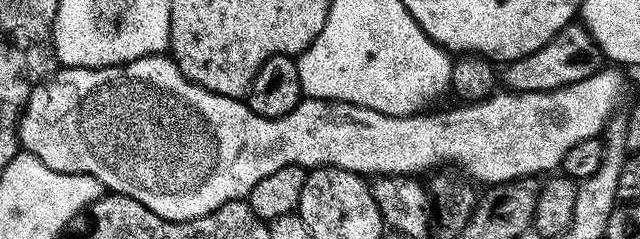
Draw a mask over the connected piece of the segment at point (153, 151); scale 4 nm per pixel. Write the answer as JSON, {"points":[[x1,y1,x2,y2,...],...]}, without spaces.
{"points":[[153,55,151,57,139,57,128,61,124,65,107,65,101,69,69,69,60,67,47,79,33,88,32,94,24,104,24,111,20,115,18,126,18,145,25,154,37,157,46,167,50,167,59,173,85,173,100,181,105,190,113,193,121,193,127,197,133,197,138,203,142,203,154,215,158,215,167,221,189,221,195,217,206,215,218,207,222,207,227,201,239,201,247,198,248,193,254,187,254,183,266,179,266,175,274,175,278,167,287,165,302,165,305,167,319,167,322,165,337,165,343,169,349,169,361,175,403,174,420,175,423,169,435,170,444,167,449,161,449,166,463,171,473,182,488,181,489,186,498,185,502,181,514,181,518,177,530,177,533,175,547,174,559,166,562,155,574,147,582,139,600,137,604,130,604,124,613,113,617,112,620,101,620,92,624,89,624,77,621,70,616,67,601,68,598,73,591,73,586,79,582,79,573,85,567,85,561,89,551,89,545,93,510,93,507,91,497,92,484,101,476,104,461,104,461,109,452,109,449,113,426,113,417,111,407,117,391,117,382,111,374,111,370,107,351,105,345,101,318,101,315,99,301,100,296,110,287,113,284,117,263,117,254,111,240,99,218,95,206,91,198,83,194,83,177,67,175,61,168,55]]}

